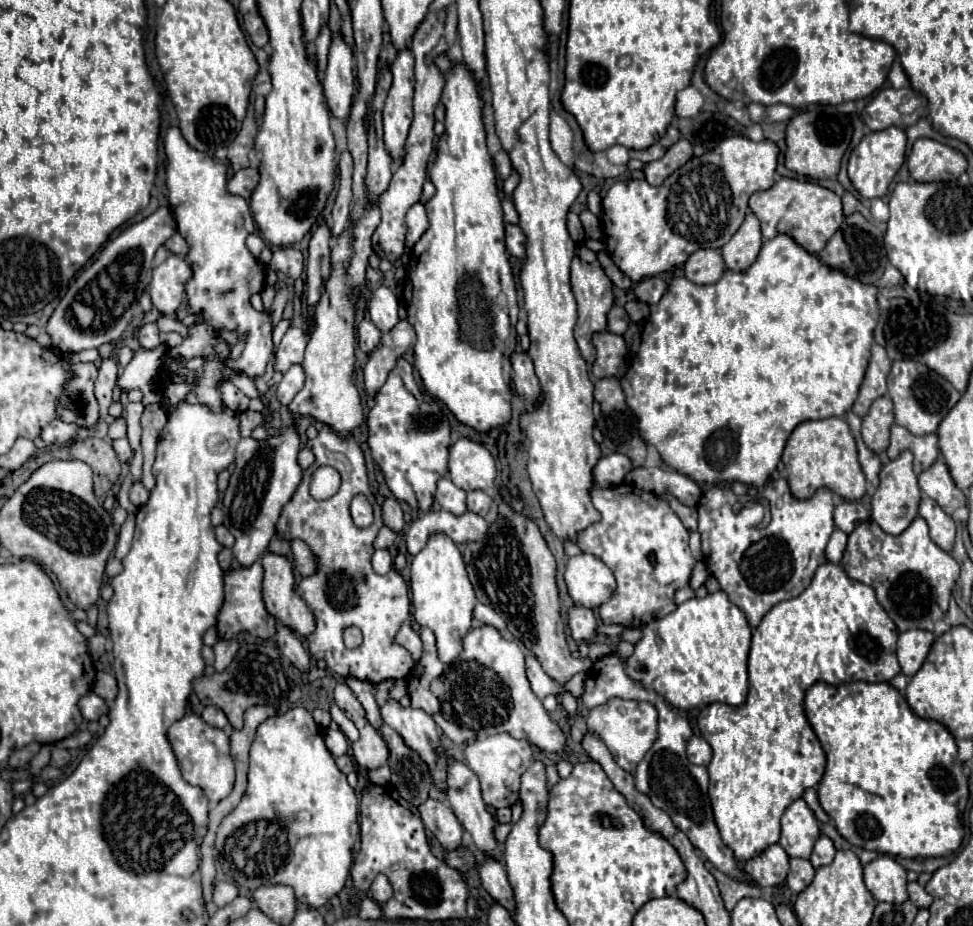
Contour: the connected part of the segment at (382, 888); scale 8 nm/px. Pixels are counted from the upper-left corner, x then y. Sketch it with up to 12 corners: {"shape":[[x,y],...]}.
{"shape":[[386,875],[374,879],[372,899],[382,905],[392,897],[392,883]]}

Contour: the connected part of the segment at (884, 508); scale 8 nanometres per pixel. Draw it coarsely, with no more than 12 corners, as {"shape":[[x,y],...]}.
{"shape":[[912,453],[880,471],[872,519],[900,535],[918,515]]}

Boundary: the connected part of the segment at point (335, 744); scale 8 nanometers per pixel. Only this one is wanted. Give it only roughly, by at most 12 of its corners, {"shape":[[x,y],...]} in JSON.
{"shape":[[326,729],[324,741],[334,757],[348,753],[348,739],[342,731]]}

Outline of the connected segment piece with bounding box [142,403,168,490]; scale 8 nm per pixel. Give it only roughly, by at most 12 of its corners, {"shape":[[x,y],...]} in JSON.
{"shape":[[150,403],[142,413],[142,485],[156,485],[152,465],[156,441],[168,415],[160,403]]}

